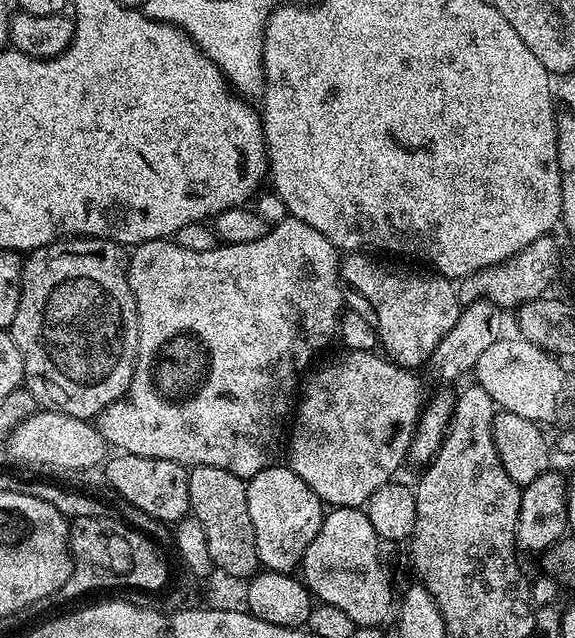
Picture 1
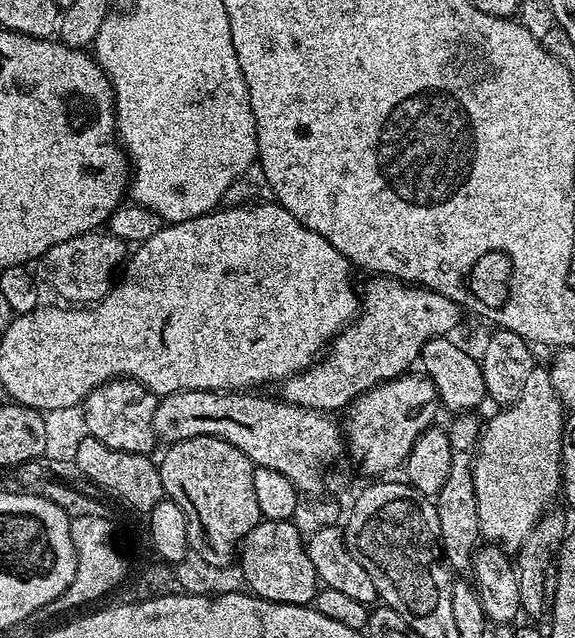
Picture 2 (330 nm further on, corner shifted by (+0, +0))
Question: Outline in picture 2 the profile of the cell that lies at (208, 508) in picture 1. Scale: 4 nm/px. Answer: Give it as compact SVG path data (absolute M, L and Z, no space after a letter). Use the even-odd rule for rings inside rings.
M199 436L186 438L177 444L169 444L163 449L164 457L159 457L158 467L165 497L182 506L182 514L186 514L186 534L188 546L193 553L201 555L213 566L226 567L237 559L240 546L246 534L254 530L261 522L258 510L258 498L254 494L254 465L238 446L230 446L222 438Z

